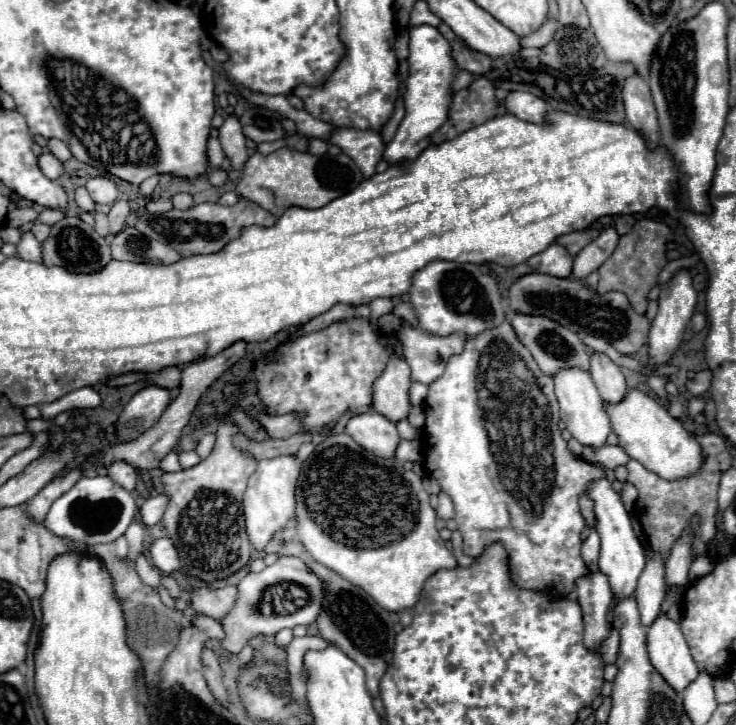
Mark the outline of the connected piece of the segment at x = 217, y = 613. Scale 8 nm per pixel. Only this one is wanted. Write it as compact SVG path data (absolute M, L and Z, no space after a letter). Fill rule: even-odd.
M231 585L223 589L193 589L191 607L201 615L207 615L215 621L223 621L223 613L227 613L227 609L235 605L235 597L237 587Z

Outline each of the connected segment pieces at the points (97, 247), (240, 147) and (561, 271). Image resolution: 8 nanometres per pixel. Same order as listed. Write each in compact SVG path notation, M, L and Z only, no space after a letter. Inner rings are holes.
M65 217L51 227L51 237L43 243L43 263L47 267L59 265L69 273L93 273L109 265L111 261L111 247L105 239L101 239L87 223L79 217Z
M229 115L225 119L225 123L219 129L219 141L221 141L223 151L229 157L231 165L235 169L243 167L245 161L247 161L247 145L245 145L243 127L239 125L239 117L237 115Z
M551 243L549 249L533 255L527 263L531 265L533 271L553 275L553 277L569 277L573 257L565 251L565 247L561 247L557 243Z

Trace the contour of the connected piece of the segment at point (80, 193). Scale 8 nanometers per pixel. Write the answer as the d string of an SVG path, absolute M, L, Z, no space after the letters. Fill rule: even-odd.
M79 187L79 189L75 191L75 201L77 201L77 205L79 205L83 211L89 211L89 213L95 211L95 203L93 203L93 199L89 197L89 193L87 193L85 187Z

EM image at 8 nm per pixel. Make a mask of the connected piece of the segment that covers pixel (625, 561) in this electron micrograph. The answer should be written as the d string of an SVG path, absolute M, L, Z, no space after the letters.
M607 479L593 483L587 497L591 497L595 501L595 517L597 517L595 531L601 537L599 569L601 569L601 573L607 575L613 599L615 599L615 603L619 603L619 601L623 601L623 597L633 597L633 593L635 593L635 585L637 585L637 581L639 581L639 577L647 565L645 549L633 531L631 517L625 511L621 497L613 491L613 485Z

